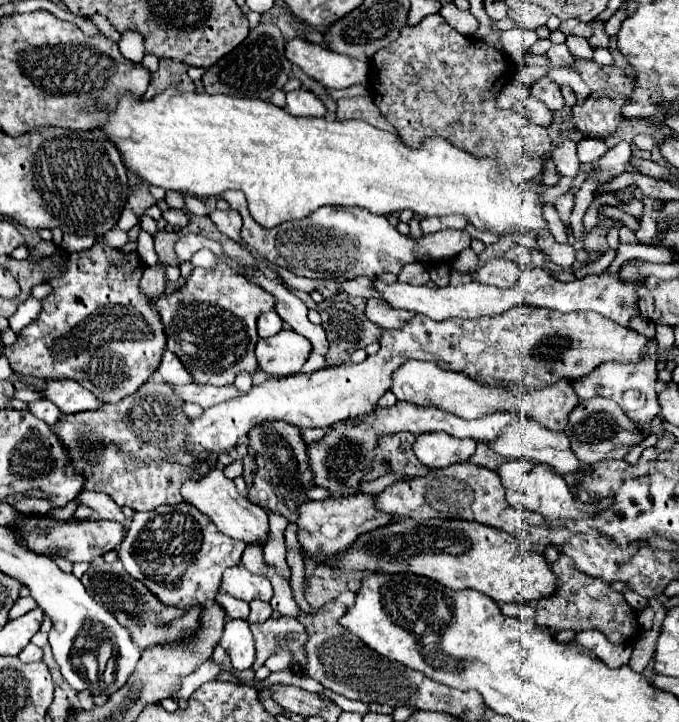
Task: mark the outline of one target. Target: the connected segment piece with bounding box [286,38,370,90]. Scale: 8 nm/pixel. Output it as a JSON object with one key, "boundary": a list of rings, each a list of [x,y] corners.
{"boundary":[[[294,38],[286,44],[286,58],[326,88],[340,90],[368,82],[370,66],[366,62],[332,52],[304,38]]]}

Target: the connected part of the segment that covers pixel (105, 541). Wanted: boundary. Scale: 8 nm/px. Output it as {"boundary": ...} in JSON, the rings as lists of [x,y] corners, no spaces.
{"boundary":[[[20,514],[18,520],[8,526],[18,540],[22,540],[26,546],[30,546],[32,552],[50,556],[50,558],[66,558],[68,562],[92,562],[98,556],[104,556],[106,552],[120,546],[120,542],[126,536],[126,528],[120,522],[112,520],[54,520],[48,514],[34,514],[26,516]]]}

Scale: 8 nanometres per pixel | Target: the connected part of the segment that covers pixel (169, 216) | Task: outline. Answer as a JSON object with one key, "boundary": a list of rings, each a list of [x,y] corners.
{"boundary":[[[166,210],[164,214],[162,214],[162,218],[170,224],[170,226],[174,226],[174,228],[184,228],[186,224],[188,224],[188,216],[186,216],[186,212],[184,210]]]}

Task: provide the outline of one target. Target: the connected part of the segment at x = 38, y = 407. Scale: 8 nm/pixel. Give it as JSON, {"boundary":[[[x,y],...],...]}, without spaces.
{"boundary":[[[38,400],[38,402],[30,402],[30,408],[28,408],[34,416],[38,416],[40,420],[44,420],[46,424],[54,426],[58,422],[58,418],[62,416],[62,412],[58,412],[58,406],[50,400]]]}

